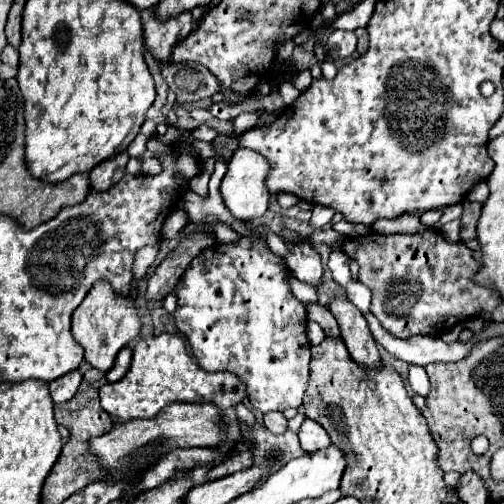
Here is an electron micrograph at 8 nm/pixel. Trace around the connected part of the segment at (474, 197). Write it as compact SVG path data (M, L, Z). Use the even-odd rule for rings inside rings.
M481 182L481 184L477 184L471 192L469 192L469 200L471 202L479 202L479 204L483 204L485 200L487 200L487 196L489 196L489 190L487 190L487 184L485 182Z

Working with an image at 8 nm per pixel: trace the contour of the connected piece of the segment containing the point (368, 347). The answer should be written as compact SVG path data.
M335 296L329 302L329 310L341 328L341 338L351 358L363 368L379 368L381 358L377 352L377 342L371 338L371 330L363 314L345 296Z

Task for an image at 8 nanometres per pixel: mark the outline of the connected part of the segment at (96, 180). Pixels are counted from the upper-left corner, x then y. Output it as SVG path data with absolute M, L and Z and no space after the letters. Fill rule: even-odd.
M123 150L121 154L115 154L113 158L109 160L103 160L101 164L97 164L91 172L89 172L89 178L91 178L91 186L97 188L97 190L107 190L111 188L113 184L117 184L123 174L125 174L125 166L129 162L129 154L127 150Z

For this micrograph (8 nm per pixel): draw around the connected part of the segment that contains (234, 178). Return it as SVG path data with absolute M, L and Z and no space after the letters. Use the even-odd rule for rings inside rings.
M247 148L235 150L233 158L227 164L227 174L223 176L221 186L219 186L223 202L225 202L225 208L231 212L233 218L237 218L241 222L249 222L249 220L261 218L265 214L267 204L269 204L269 192L265 188L267 172L269 172L267 160L261 154L251 152Z

